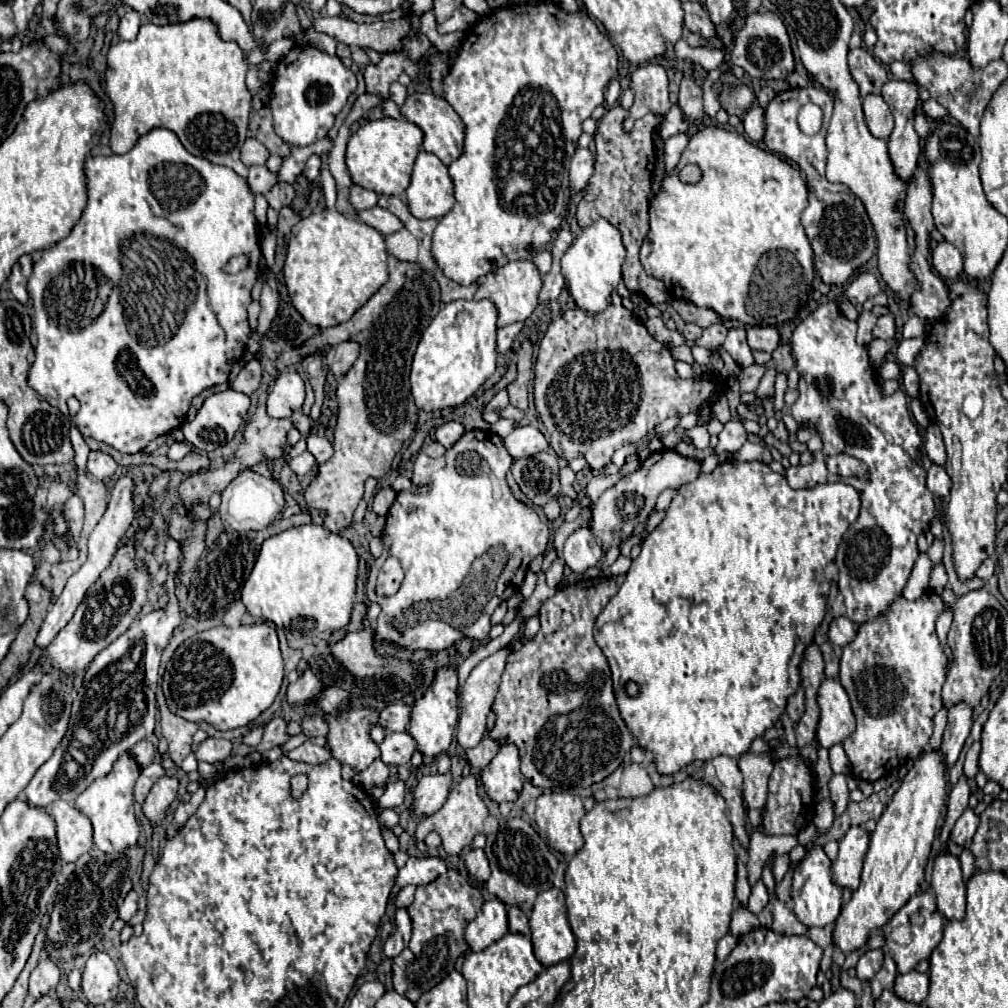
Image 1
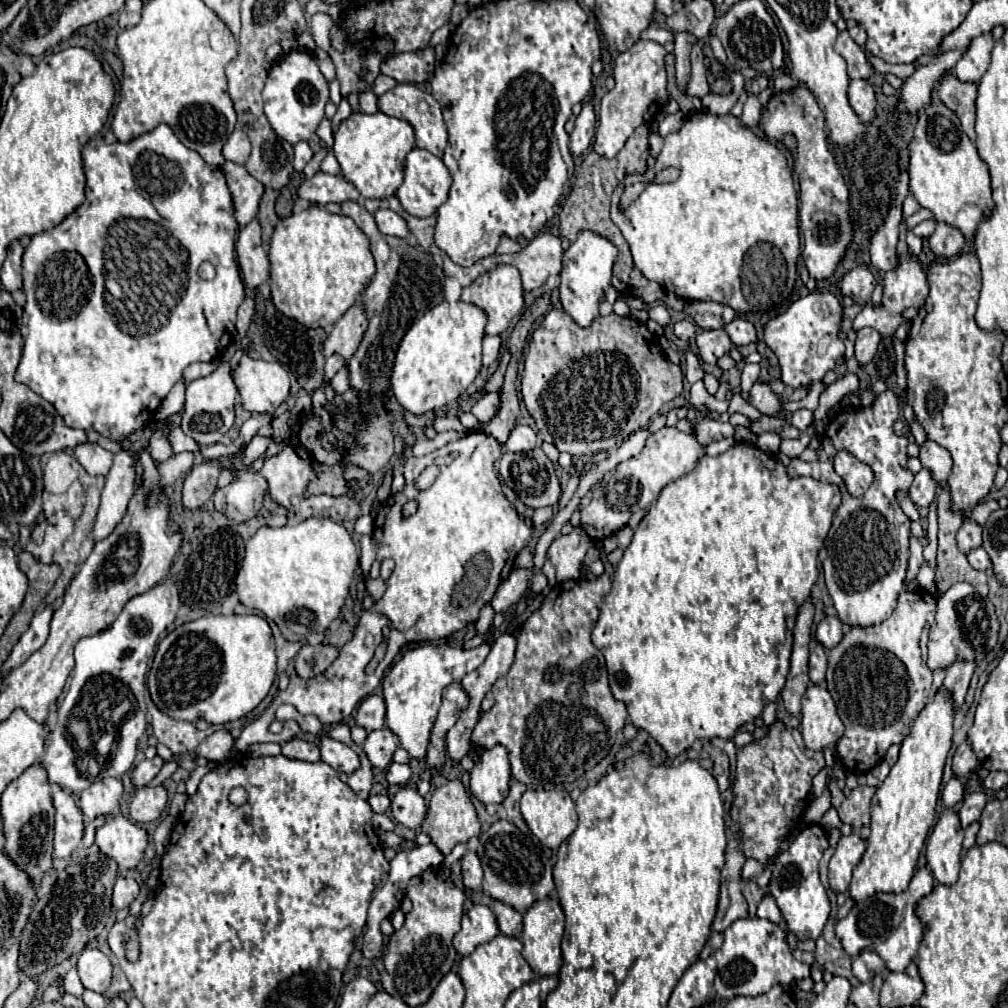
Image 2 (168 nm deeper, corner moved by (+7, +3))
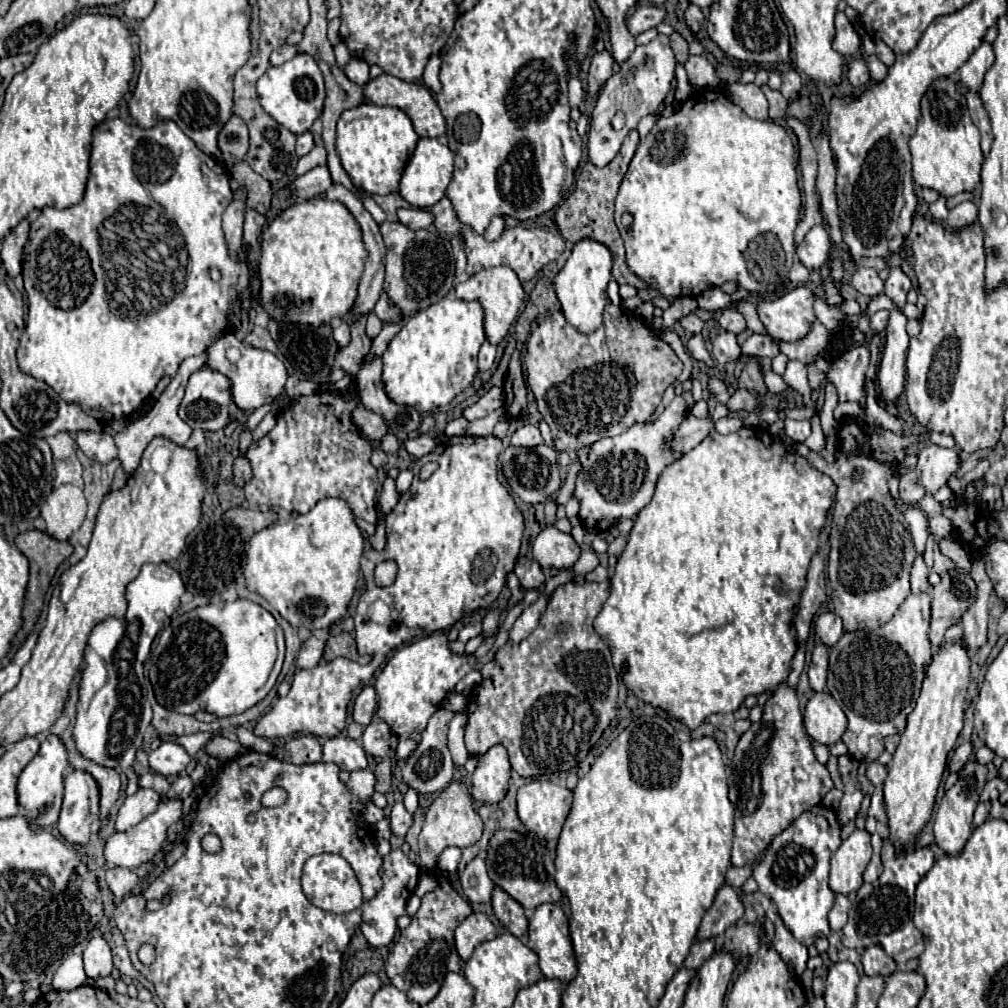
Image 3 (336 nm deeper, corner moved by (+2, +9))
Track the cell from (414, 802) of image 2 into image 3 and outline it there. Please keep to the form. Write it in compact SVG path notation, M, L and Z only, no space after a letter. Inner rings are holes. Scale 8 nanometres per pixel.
M395 802L393 810L391 810L391 830L397 836L405 836L405 832L411 828L413 824L413 814L407 812L403 802Z

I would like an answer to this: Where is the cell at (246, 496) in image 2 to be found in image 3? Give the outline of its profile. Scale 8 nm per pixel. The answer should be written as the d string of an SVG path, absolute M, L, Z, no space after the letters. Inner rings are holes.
M237 458L235 460L235 466L233 466L233 482L237 488L245 488L253 478L253 472L251 472L251 466L249 466L249 460L245 458Z

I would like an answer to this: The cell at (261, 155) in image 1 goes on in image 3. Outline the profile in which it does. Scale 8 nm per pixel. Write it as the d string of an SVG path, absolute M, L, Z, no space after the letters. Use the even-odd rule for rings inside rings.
M231 116L219 134L219 148L223 152L223 162L227 168L241 162L249 150L249 132L239 116Z

